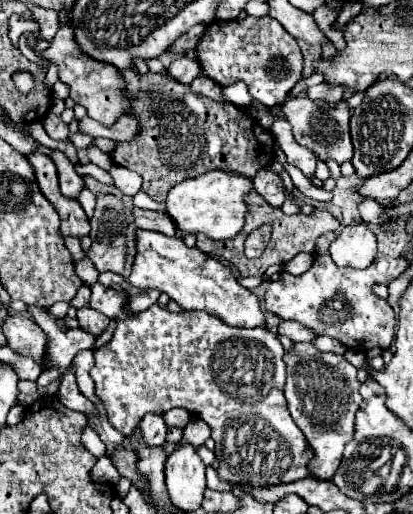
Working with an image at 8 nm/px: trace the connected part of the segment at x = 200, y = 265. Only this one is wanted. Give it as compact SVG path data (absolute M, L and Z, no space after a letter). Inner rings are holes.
M139 230L137 232L137 256L133 272L127 278L131 286L141 290L155 288L169 294L183 310L203 310L211 316L217 316L229 326L255 328L265 326L265 314L261 310L259 298L241 286L233 272L223 266L219 260L203 254L199 248L185 246L181 236L165 236L161 232Z

